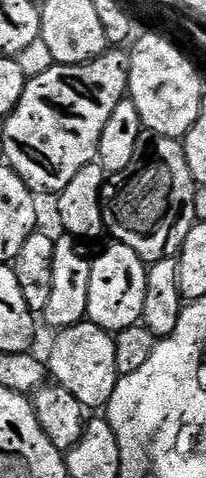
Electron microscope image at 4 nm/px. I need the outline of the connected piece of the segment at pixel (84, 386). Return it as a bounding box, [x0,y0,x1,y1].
[49,321,120,409]

